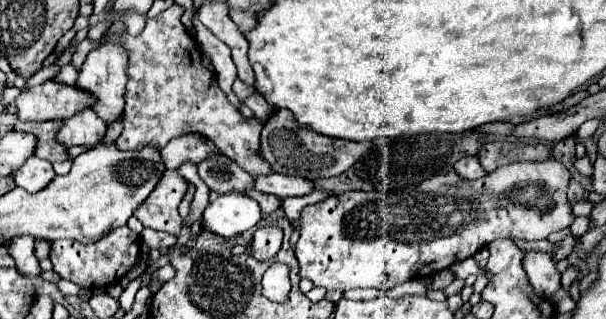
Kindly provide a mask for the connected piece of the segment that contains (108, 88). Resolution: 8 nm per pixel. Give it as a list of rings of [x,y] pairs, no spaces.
[[[114,19],[106,33],[104,33],[104,41],[100,47],[96,47],[94,51],[88,53],[84,65],[82,65],[82,71],[80,71],[80,77],[76,81],[78,87],[90,91],[92,95],[96,95],[98,103],[92,107],[98,117],[102,117],[106,123],[112,123],[114,119],[118,119],[122,115],[122,109],[124,109],[124,89],[126,89],[126,51],[122,47],[122,35],[126,33],[126,23],[122,19]]]

